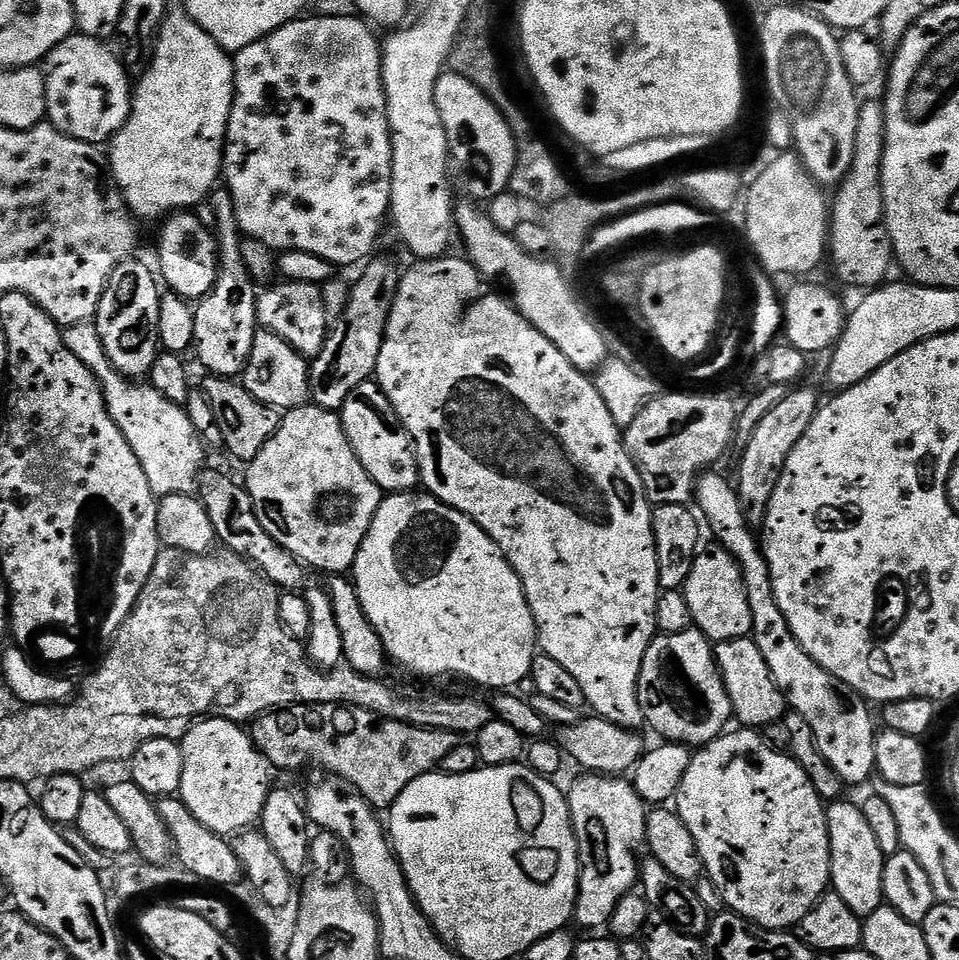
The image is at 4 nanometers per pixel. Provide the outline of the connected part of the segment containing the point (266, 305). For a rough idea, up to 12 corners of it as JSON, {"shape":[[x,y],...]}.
{"shape":[[273,283],[257,325],[305,358],[322,354],[330,321],[321,285]]}

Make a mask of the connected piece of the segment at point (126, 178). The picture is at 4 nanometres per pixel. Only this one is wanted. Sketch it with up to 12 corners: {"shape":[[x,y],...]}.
{"shape":[[169,11],[110,140],[137,221],[209,199],[233,57]]}

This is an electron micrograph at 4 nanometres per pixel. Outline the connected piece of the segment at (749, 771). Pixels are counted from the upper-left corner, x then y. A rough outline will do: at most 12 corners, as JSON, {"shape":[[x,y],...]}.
{"shape":[[759,731],[693,755],[674,808],[707,879],[792,930],[832,883],[826,804]]}

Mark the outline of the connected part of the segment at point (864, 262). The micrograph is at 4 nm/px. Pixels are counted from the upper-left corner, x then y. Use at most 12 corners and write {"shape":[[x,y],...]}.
{"shape":[[863,101],[830,204],[830,264],[871,290],[894,268],[884,224],[886,114]]}

